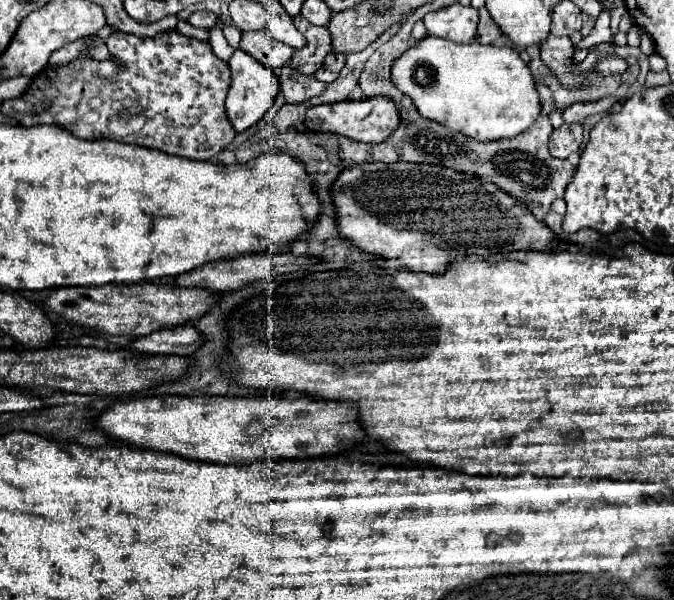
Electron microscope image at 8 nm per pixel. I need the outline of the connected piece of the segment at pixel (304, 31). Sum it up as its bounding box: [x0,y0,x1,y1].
[287,15,331,75]

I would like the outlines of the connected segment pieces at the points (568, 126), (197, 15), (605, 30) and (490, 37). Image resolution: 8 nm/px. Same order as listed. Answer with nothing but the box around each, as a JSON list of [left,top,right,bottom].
[[549,123,583,159],[187,11,217,29],[574,11,611,49],[477,7,501,45]]

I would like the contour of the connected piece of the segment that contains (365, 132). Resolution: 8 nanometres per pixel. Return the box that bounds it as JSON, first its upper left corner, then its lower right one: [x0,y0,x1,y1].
[305,97,399,143]

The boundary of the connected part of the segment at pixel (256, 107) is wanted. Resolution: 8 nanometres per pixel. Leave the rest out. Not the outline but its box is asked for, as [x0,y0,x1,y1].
[225,49,279,133]

